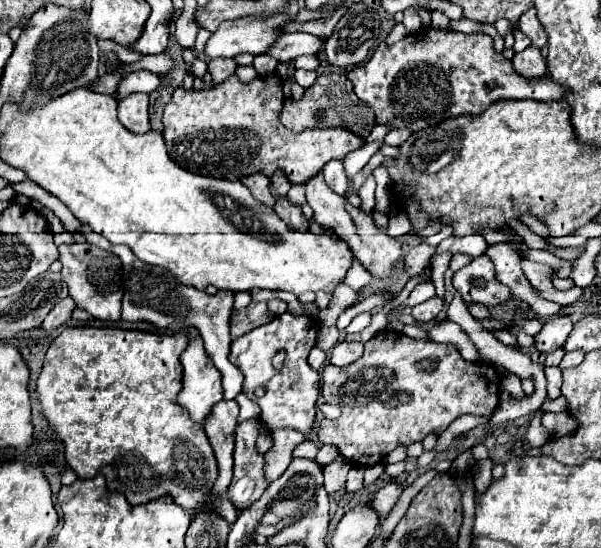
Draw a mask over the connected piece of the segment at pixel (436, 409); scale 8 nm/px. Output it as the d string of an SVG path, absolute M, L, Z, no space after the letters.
M391 329L379 331L373 339L365 343L365 353L353 365L335 367L327 365L323 369L321 393L327 403L341 403L341 419L337 423L323 421L319 427L321 443L333 443L341 449L341 455L349 461L359 461L359 465L371 467L381 463L399 443L411 445L413 441L423 441L427 433L441 433L459 415L493 415L499 405L501 373L489 363L465 361L459 349L451 343L417 341L403 333Z

